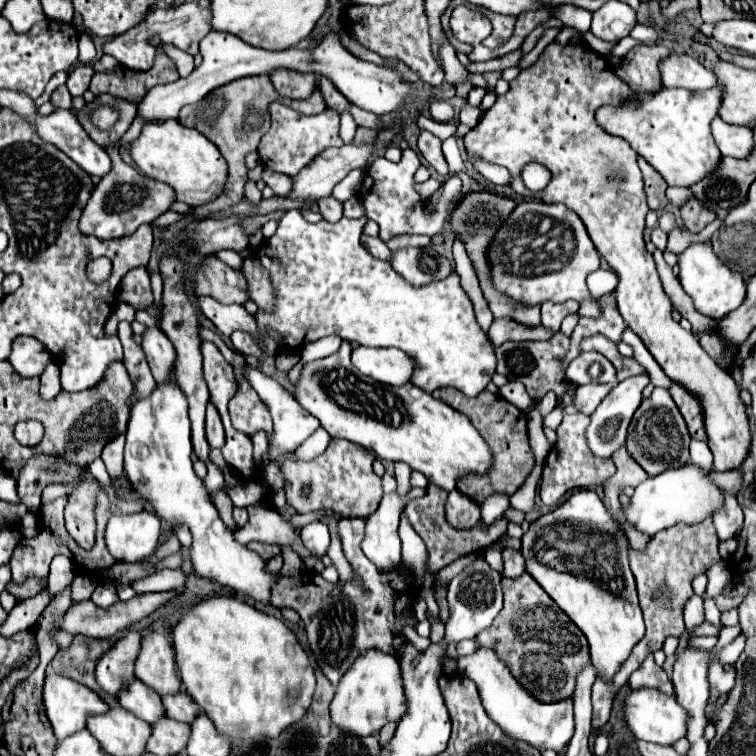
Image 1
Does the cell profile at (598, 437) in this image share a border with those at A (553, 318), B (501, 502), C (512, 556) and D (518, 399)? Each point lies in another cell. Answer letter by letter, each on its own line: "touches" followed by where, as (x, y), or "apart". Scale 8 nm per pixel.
A: apart
B: apart
C: apart
D: apart

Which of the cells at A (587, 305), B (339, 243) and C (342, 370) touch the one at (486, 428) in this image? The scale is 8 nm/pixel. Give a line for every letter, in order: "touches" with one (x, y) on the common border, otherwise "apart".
A: apart
B: touches (459, 390)
C: touches (478, 433)

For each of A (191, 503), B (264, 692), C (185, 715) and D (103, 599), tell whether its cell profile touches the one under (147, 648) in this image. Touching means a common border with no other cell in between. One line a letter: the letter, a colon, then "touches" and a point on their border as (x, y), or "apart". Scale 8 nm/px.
A: apart
B: touches (174, 661)
C: touches (172, 693)
D: apart

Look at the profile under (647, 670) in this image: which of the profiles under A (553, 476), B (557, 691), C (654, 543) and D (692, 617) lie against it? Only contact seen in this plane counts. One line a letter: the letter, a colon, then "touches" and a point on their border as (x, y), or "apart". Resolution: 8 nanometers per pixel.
A: apart
B: apart
C: touches (639, 665)
D: apart

